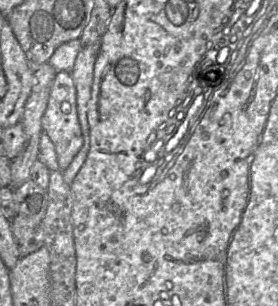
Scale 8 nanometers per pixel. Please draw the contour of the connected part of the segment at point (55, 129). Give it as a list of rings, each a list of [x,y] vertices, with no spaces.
[[[69,71],[57,72],[42,117],[42,129],[54,144],[63,172],[80,151],[84,138],[77,112],[76,88]]]

